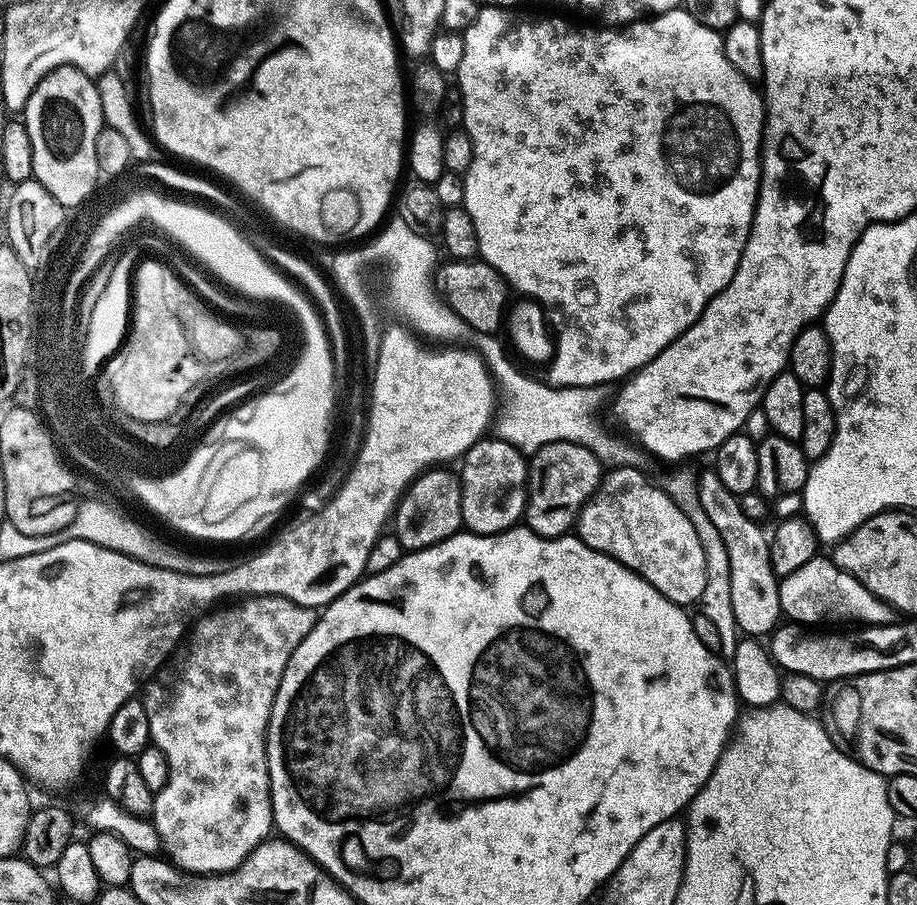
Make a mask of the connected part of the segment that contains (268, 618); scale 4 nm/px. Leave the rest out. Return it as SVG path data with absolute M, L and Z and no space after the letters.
M250 596L231 606L209 611L193 623L187 639L169 656L167 664L148 681L143 689L142 701L149 718L151 743L158 750L162 750L168 763L168 781L166 786L162 786L160 792L155 793L150 819L160 836L163 851L168 851L167 859L177 869L188 874L232 872L259 844L269 839L274 825L272 823L272 802L268 791L268 759L264 753L264 735L268 732L270 710L274 706L274 698L278 694L278 686L282 682L282 674L286 670L290 654L294 650L298 650L302 638L306 638L306 634L310 634L317 619L317 609L302 608L281 596Z

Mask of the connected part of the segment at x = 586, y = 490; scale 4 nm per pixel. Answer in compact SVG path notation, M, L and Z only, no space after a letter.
M559 440L543 444L531 453L528 466L528 504L523 519L539 536L563 536L571 533L580 518L580 511L596 492L602 479L600 460L591 448Z

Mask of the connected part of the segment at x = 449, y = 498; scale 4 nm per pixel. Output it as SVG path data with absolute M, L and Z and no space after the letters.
M444 466L429 468L400 497L394 513L394 535L408 552L419 552L420 549L434 546L461 531L464 523L462 486L459 475L455 471L447 472L448 470Z

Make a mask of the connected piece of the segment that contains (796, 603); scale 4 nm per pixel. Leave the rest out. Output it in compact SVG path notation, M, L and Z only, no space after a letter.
M827 555L813 556L806 566L779 581L780 610L789 621L801 626L824 626L827 620L857 620L860 626L897 623L898 613L885 600L879 600L858 578L846 574Z

